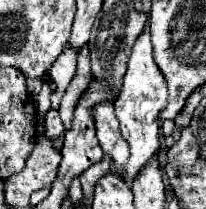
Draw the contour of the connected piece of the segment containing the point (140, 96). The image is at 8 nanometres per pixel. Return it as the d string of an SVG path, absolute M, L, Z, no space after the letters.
M146 26L144 32L138 36L134 48L132 48L132 54L128 58L128 68L126 68L124 78L122 78L122 90L120 90L120 94L114 102L116 118L120 122L120 132L126 138L126 142L130 144L130 158L128 158L124 172L122 172L124 180L136 178L140 168L150 158L156 156L156 152L160 148L160 140L158 140L160 118L158 118L158 112L166 108L166 104L168 104L166 98L168 98L166 82L164 82L164 76L160 74L160 70L154 62L154 50L152 50L150 32L148 32L148 26Z

